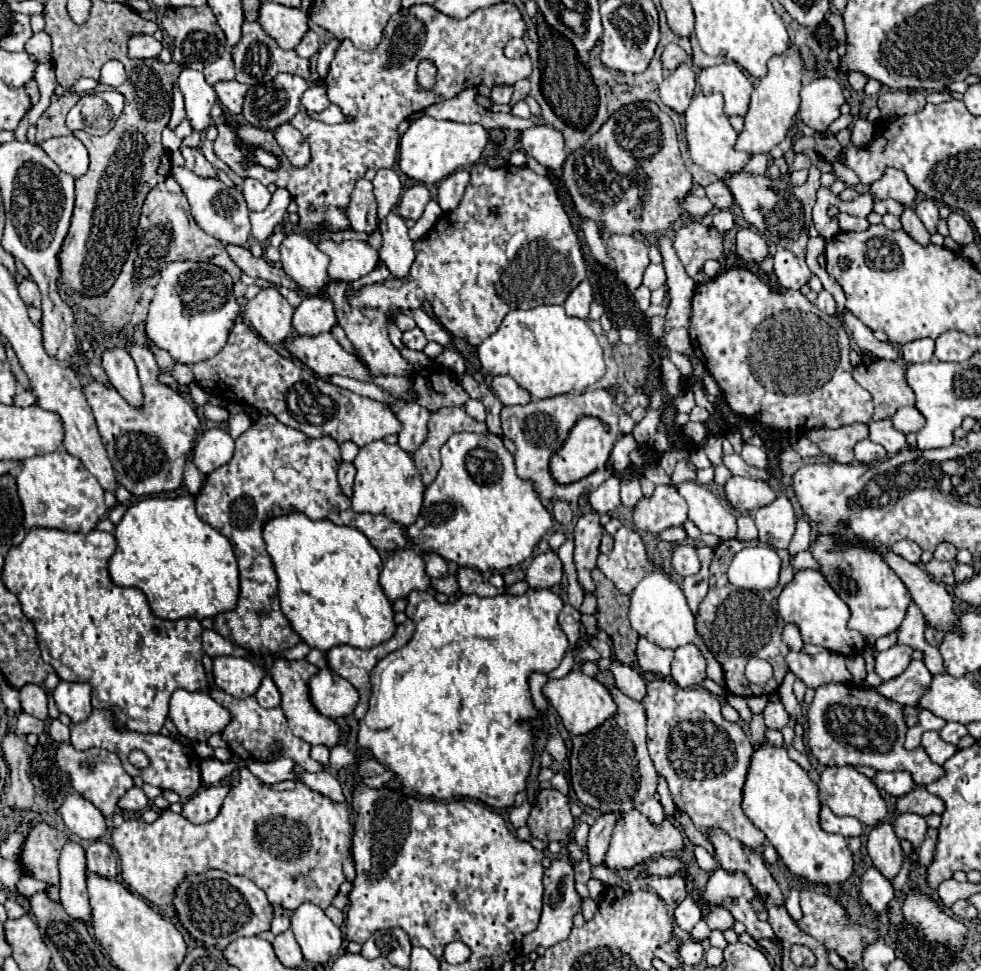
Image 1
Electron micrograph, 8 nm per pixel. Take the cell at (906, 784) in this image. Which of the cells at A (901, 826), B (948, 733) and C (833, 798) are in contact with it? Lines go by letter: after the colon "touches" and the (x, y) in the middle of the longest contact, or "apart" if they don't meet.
A: apart
B: apart
C: touches (876, 785)

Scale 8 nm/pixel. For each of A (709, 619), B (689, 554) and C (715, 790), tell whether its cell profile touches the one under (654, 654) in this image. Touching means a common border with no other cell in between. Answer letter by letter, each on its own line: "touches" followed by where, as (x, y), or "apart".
A: apart
B: apart
C: touches (660, 676)

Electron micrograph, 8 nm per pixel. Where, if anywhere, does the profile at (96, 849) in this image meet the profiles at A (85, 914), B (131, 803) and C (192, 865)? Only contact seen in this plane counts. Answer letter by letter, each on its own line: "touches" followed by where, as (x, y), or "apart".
A: touches (85, 858)
B: apart
C: touches (113, 850)

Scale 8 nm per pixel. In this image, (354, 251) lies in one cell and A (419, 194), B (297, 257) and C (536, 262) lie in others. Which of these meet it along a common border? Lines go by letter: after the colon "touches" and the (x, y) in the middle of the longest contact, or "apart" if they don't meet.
A: apart
B: touches (327, 255)
C: touches (340, 279)

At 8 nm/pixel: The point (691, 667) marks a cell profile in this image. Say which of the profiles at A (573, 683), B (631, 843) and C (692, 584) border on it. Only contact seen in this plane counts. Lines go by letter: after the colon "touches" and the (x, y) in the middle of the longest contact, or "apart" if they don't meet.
A: apart
B: apart
C: apart

